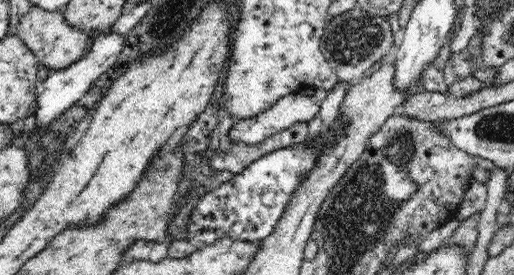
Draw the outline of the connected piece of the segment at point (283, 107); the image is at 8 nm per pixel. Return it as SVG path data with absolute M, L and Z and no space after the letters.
M291 93L281 97L268 111L250 119L234 121L229 138L235 143L256 145L267 137L284 131L296 121L309 122L319 113L320 102L314 97Z

